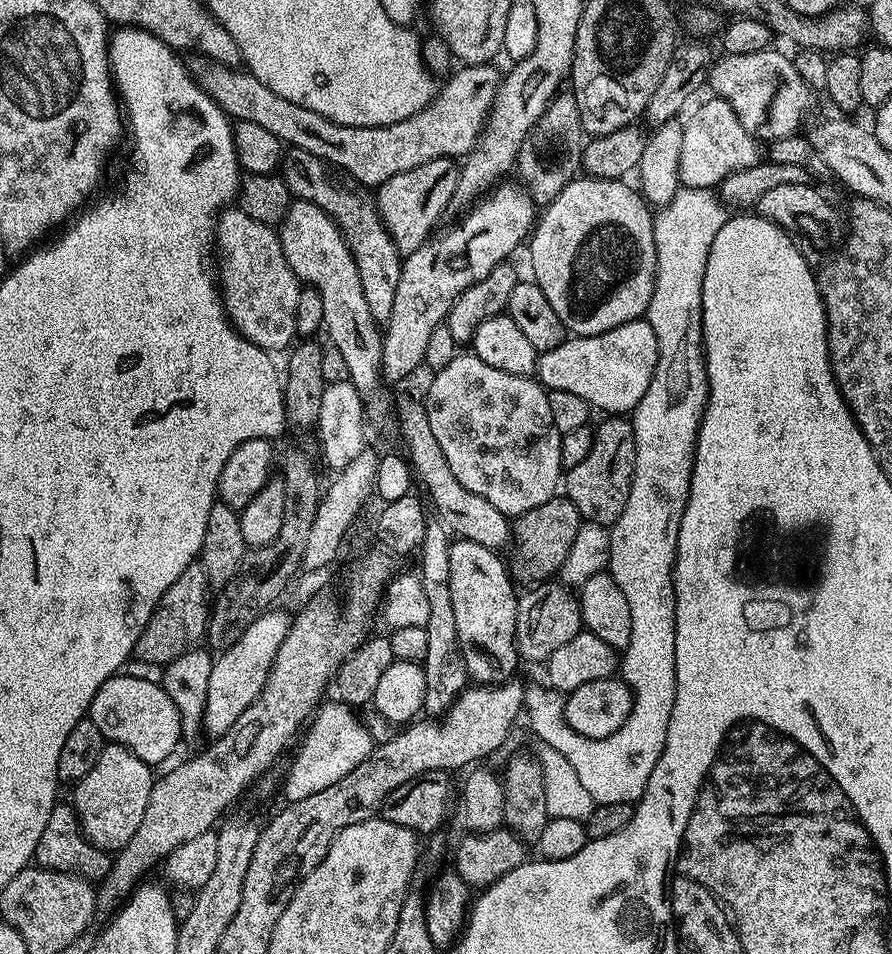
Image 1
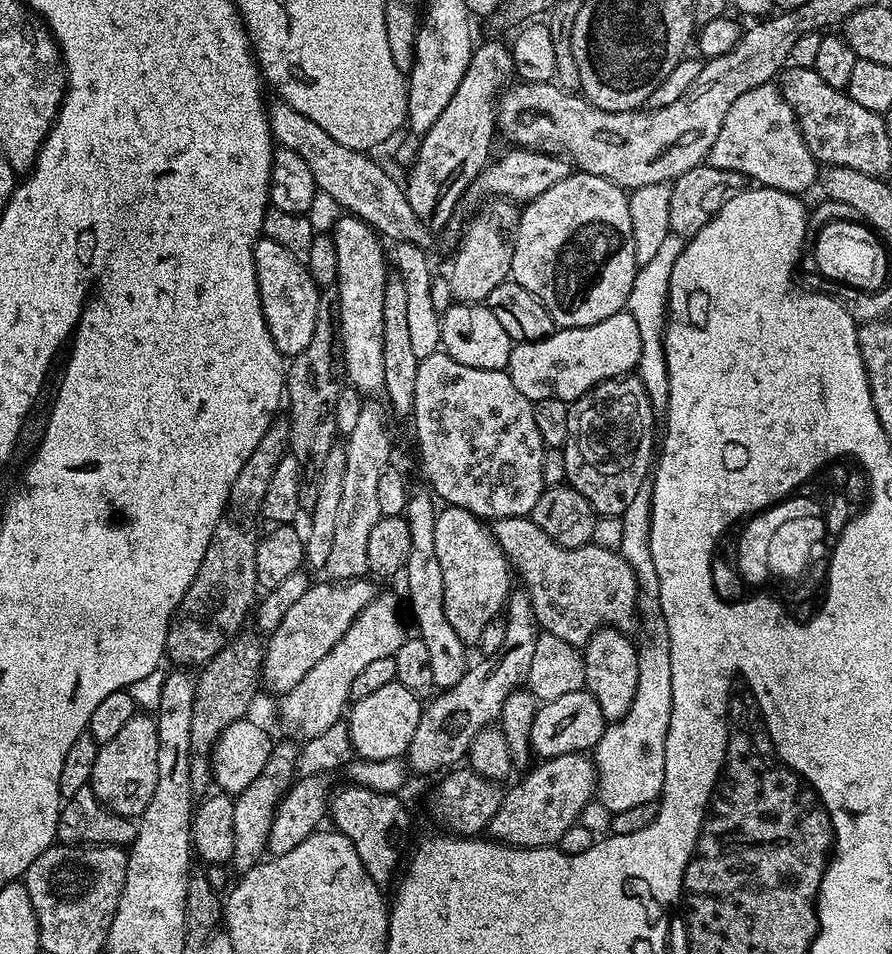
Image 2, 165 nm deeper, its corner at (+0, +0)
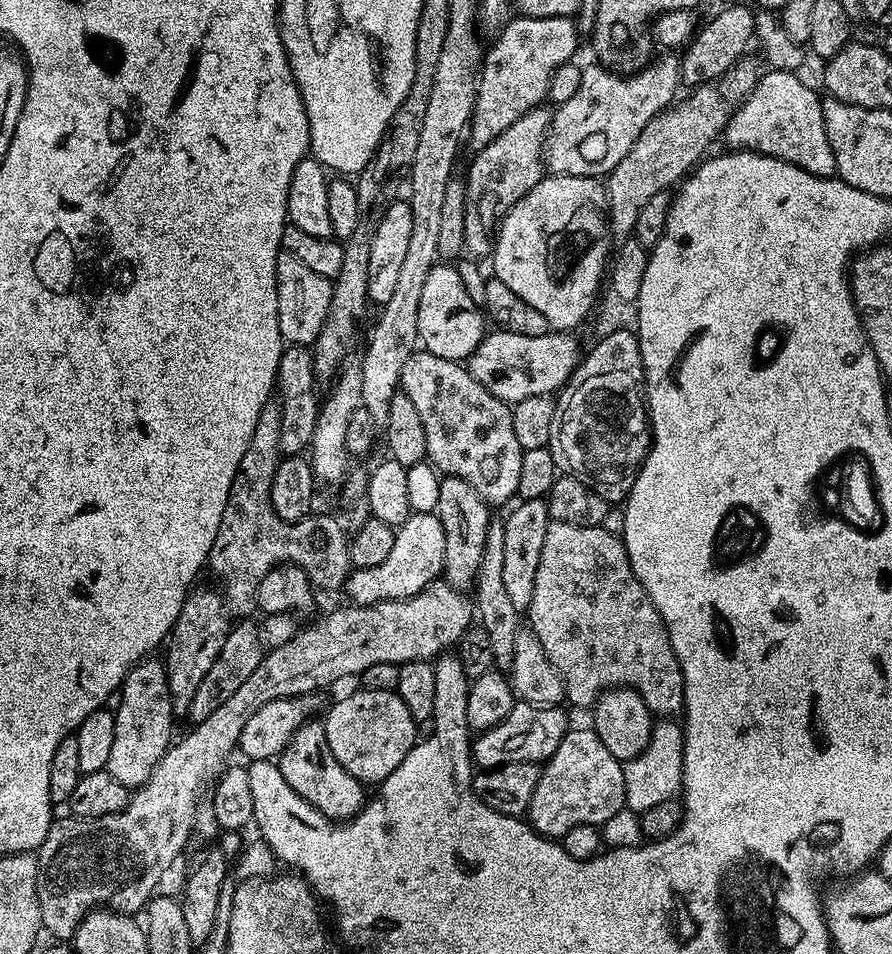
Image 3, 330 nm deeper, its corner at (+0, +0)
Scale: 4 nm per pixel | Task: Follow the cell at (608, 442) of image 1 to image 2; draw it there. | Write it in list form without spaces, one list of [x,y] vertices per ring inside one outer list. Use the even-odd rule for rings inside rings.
[[[636,374],[616,376],[612,380],[604,380],[598,386],[591,388],[585,396],[579,396],[578,399],[569,403],[568,417],[566,418],[566,442],[563,447],[564,457],[566,458],[566,482],[574,490],[578,490],[578,494],[582,494],[582,498],[586,498],[586,502],[590,502],[590,506],[595,510],[597,517],[623,516],[626,506],[630,506],[630,502],[634,499],[634,494],[638,494],[638,490],[645,487],[650,476],[650,469],[654,464],[654,449],[658,444],[658,424],[656,428],[655,415],[657,416],[657,413],[654,411],[650,398],[646,394],[646,386],[642,386],[640,377]]]

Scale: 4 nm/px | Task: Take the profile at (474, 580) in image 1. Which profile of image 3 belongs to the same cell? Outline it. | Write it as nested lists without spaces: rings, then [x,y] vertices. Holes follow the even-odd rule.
[[[445,475],[438,490],[438,506],[435,515],[442,522],[442,534],[446,534],[446,558],[443,579],[461,590],[473,587],[478,566],[482,566],[482,550],[486,546],[486,530],[490,519],[489,505],[474,488],[462,482],[462,478]]]

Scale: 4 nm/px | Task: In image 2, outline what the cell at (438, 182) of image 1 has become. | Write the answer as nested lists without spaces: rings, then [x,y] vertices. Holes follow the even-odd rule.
[[[496,40],[477,43],[454,98],[419,141],[416,158],[407,169],[408,184],[406,180],[403,190],[414,214],[422,221],[430,221],[433,229],[439,230],[451,222],[468,186],[488,167],[493,155],[492,135],[495,137],[498,132],[498,97],[509,87],[513,76],[512,54],[507,43],[499,44]]]

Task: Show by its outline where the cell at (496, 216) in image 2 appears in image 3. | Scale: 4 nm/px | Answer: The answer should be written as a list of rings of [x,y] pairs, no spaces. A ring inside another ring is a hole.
[[[547,107],[532,108],[514,126],[502,130],[498,138],[494,138],[490,143],[475,153],[472,165],[468,168],[468,176],[464,180],[465,184],[465,242],[464,247],[473,257],[491,257],[493,247],[496,242],[496,234],[500,226],[500,221],[517,202],[524,197],[538,182],[546,175],[546,165],[544,162],[544,140],[548,136],[548,127],[552,124],[553,113],[547,112]]]

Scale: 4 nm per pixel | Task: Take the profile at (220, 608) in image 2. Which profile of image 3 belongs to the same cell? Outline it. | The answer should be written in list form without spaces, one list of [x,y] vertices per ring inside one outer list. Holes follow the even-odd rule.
[[[269,402],[262,414],[258,414],[258,426],[254,426],[254,434],[250,434],[250,446],[246,446],[246,454],[242,454],[242,462],[238,462],[238,474],[234,474],[234,482],[230,486],[230,494],[226,498],[226,510],[222,510],[222,522],[218,522],[218,534],[214,538],[214,546],[208,555],[207,571],[212,571],[220,579],[224,603],[231,615],[236,618],[248,618],[256,608],[258,582],[266,578],[270,569],[281,564],[298,566],[308,576],[313,589],[324,592],[336,592],[345,587],[350,575],[352,563],[348,553],[349,533],[332,516],[313,514],[291,524],[278,514],[274,514],[274,506],[270,502],[270,486],[274,482],[274,470],[278,470],[282,453],[282,418],[280,405]]]

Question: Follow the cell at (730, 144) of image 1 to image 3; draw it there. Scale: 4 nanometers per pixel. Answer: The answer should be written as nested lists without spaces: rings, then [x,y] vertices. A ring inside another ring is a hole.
[[[765,71],[754,90],[733,112],[723,130],[723,139],[728,139],[729,149],[760,152],[804,168],[815,176],[835,177],[834,150],[830,150],[830,138],[826,138],[821,93],[807,88],[800,78],[795,72]]]

